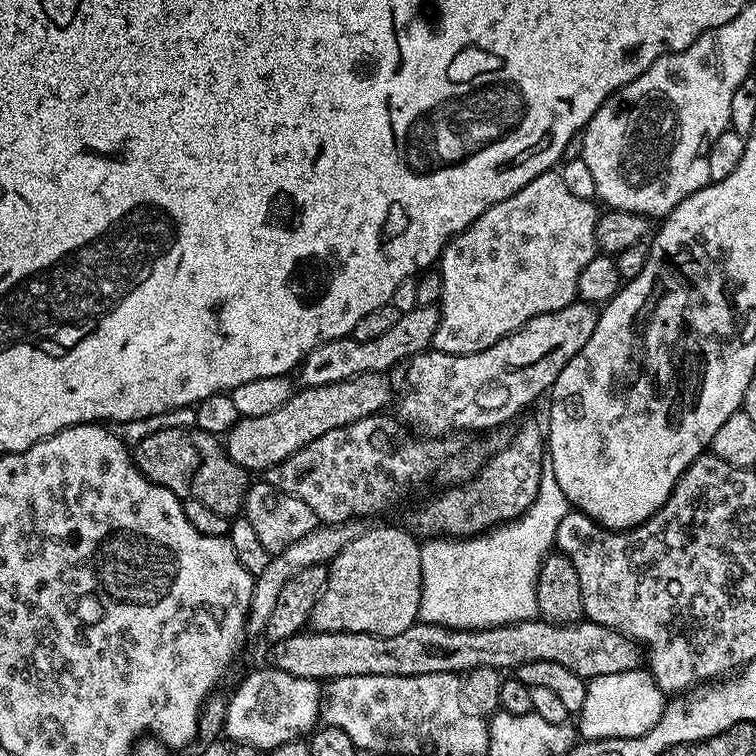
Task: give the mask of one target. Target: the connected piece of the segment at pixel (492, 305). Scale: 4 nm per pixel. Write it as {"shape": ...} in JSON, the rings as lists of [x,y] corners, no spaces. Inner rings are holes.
{"shape":[[[549,170],[522,186],[522,190],[510,194],[510,198],[490,206],[470,227],[457,234],[444,247],[438,261],[442,294],[438,301],[440,321],[438,330],[434,330],[432,348],[455,356],[481,352],[517,332],[530,318],[573,304],[582,266],[598,255],[596,206],[586,198],[574,198],[566,190],[559,171]]]}

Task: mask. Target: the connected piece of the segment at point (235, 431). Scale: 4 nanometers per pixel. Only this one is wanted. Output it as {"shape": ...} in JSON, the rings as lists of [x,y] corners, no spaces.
{"shape":[[[367,372],[361,376],[326,386],[303,387],[282,406],[278,406],[278,410],[270,414],[261,414],[257,417],[241,416],[239,422],[223,437],[224,451],[235,464],[247,468],[249,473],[256,474],[260,471],[263,473],[275,464],[288,460],[298,450],[310,446],[314,438],[322,438],[322,434],[330,434],[330,430],[338,430],[342,426],[350,426],[367,416],[383,413],[385,411],[383,408],[392,400],[392,384],[387,380],[388,378],[383,372]]]}

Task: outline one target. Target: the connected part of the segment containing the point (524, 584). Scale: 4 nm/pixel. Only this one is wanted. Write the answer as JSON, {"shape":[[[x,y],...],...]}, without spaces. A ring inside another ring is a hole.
{"shape":[[[545,467],[540,479],[540,489],[531,506],[525,510],[523,516],[516,520],[510,520],[507,524],[499,525],[489,531],[480,533],[479,536],[467,538],[432,538],[436,540],[424,540],[420,545],[420,557],[422,558],[422,598],[420,599],[419,619],[425,624],[437,624],[443,628],[497,628],[503,624],[517,624],[527,620],[537,619],[536,611],[536,583],[538,582],[538,570],[540,563],[549,552],[553,551],[558,534],[558,522],[566,518],[570,511],[570,505],[566,494],[562,494],[562,486],[558,486],[558,478],[554,478],[552,467]]]}

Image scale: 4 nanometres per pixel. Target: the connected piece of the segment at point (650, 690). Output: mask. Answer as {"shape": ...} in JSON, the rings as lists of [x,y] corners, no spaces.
{"shape":[[[635,668],[622,674],[594,676],[587,681],[588,693],[578,713],[578,732],[585,741],[625,740],[644,736],[662,718],[666,694],[651,672]]]}

